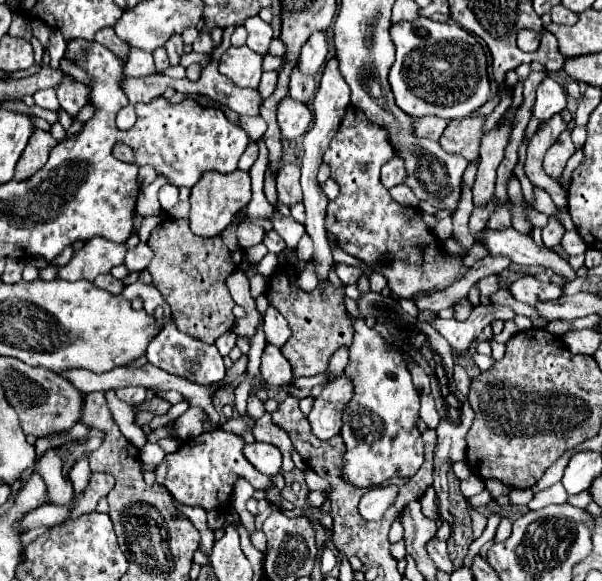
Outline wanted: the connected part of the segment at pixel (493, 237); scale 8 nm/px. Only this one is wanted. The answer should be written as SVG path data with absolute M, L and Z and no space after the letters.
M509 227L503 231L497 229L481 229L475 237L487 247L489 255L505 255L517 265L543 265L549 267L553 273L567 277L567 281L575 279L575 271L569 267L565 259L561 259L551 249L541 249L535 245L531 235L519 233L517 229Z

